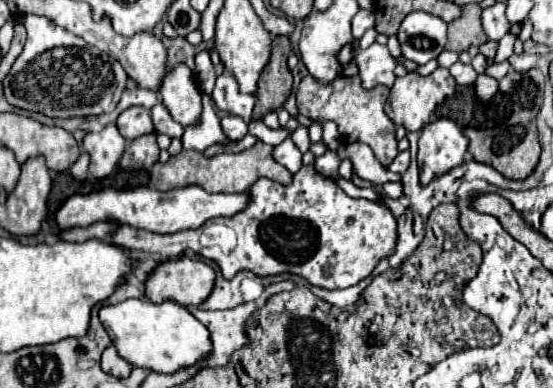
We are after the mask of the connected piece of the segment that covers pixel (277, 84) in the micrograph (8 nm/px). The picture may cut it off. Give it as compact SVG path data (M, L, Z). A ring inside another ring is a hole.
M275 37L271 61L267 69L263 69L259 79L253 119L261 119L265 113L277 111L287 101L293 87L293 75L287 67L289 53L291 53L289 37Z

